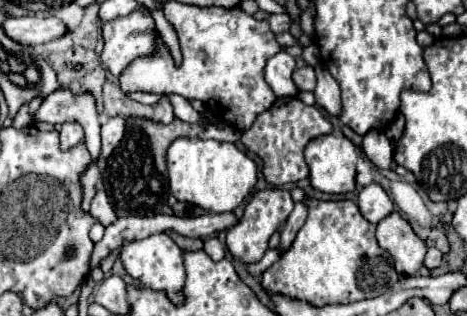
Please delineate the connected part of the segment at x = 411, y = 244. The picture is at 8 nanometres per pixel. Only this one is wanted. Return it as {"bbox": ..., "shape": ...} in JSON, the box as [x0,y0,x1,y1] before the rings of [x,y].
{"bbox":[377,211,427,275],"shape":[[[397,211],[379,221],[377,241],[395,259],[399,275],[415,275],[421,269],[427,245],[413,233],[411,225]]]}

